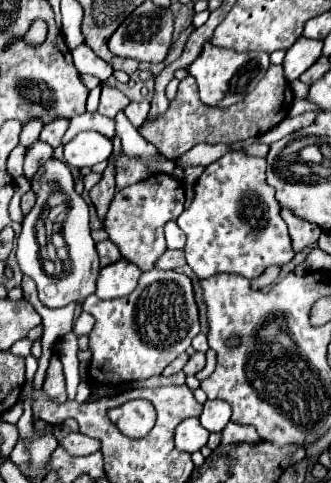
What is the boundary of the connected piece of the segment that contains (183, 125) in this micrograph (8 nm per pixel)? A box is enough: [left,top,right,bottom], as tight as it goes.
[138,64,293,159]

